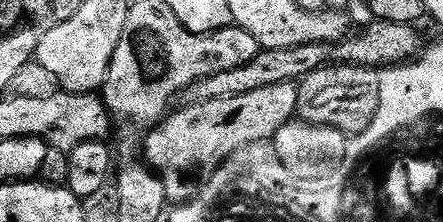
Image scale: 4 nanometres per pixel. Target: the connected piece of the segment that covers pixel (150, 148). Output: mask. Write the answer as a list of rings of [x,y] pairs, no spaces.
[[[294,81],[273,83],[273,87],[260,87],[258,91],[237,95],[229,99],[213,99],[209,103],[197,103],[179,107],[163,118],[146,134],[141,145],[141,157],[161,179],[165,187],[165,195],[172,206],[182,206],[198,198],[199,191],[235,152],[251,144],[270,142],[296,116],[299,107],[299,85]]]

